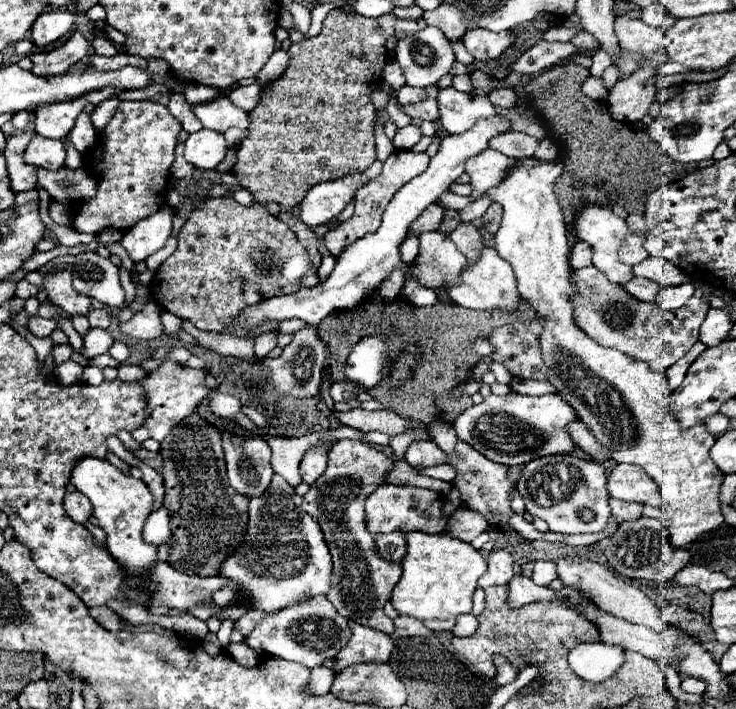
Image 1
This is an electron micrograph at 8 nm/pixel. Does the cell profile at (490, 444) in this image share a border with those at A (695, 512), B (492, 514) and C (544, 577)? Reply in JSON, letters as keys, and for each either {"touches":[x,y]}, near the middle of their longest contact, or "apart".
{"A":{"touches":[568,403]},"B":{"touches":[482,454]},"C":"apart"}

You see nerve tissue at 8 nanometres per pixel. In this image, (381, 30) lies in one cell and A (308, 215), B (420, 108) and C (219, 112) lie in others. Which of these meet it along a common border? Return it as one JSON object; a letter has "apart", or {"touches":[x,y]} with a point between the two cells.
{"A":{"touches":[333,179]},"B":"apart","C":{"touches":[249,120]}}

